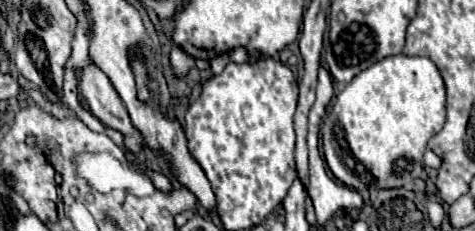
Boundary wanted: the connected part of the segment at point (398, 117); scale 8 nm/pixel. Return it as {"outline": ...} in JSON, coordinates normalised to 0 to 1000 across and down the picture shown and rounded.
{"outline":[[[815,242],[747,329],[747,346],[709,407],[697,494],[676,537],[680,667],[697,745],[747,823],[861,805],[891,745],[895,641],[933,554],[937,511],[937,355],[916,268],[899,242]]]}

